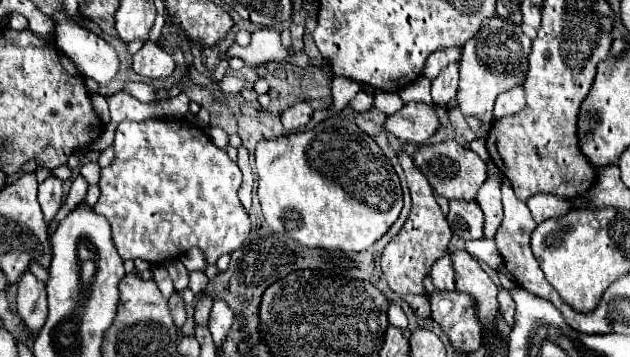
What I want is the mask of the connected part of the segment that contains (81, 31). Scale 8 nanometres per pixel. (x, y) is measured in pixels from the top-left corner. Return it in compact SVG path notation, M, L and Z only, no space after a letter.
M60 21L56 25L56 45L84 77L94 79L98 85L114 81L120 73L118 51L86 27Z

